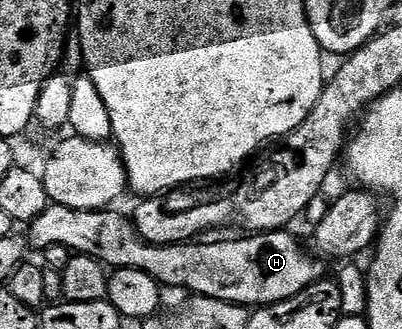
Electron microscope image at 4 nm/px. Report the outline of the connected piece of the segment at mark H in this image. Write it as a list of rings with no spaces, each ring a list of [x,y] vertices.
[[[51,205],[48,209],[41,214],[35,222],[29,223],[28,230],[28,242],[31,247],[34,246],[38,249],[38,252],[45,252],[49,246],[63,246],[68,248],[74,254],[83,254],[89,258],[95,258],[98,262],[101,262],[103,266],[107,268],[113,268],[114,270],[139,270],[140,272],[148,272],[148,276],[152,276],[152,280],[156,280],[158,285],[163,288],[169,288],[169,286],[175,286],[178,290],[188,290],[191,295],[202,295],[204,297],[211,298],[212,300],[230,302],[232,305],[243,306],[245,308],[273,308],[283,304],[290,304],[297,294],[305,295],[313,282],[318,282],[322,278],[322,266],[323,263],[319,261],[317,257],[309,249],[305,250],[296,239],[290,235],[289,229],[284,230],[272,230],[269,234],[256,234],[251,233],[249,236],[242,236],[246,238],[238,238],[235,242],[206,242],[210,240],[195,240],[193,242],[183,242],[181,246],[157,246],[156,244],[148,244],[138,234],[138,230],[135,229],[133,221],[129,217],[126,218],[122,214],[117,214],[117,209],[107,208],[104,210],[73,210],[67,206],[55,206]]]

